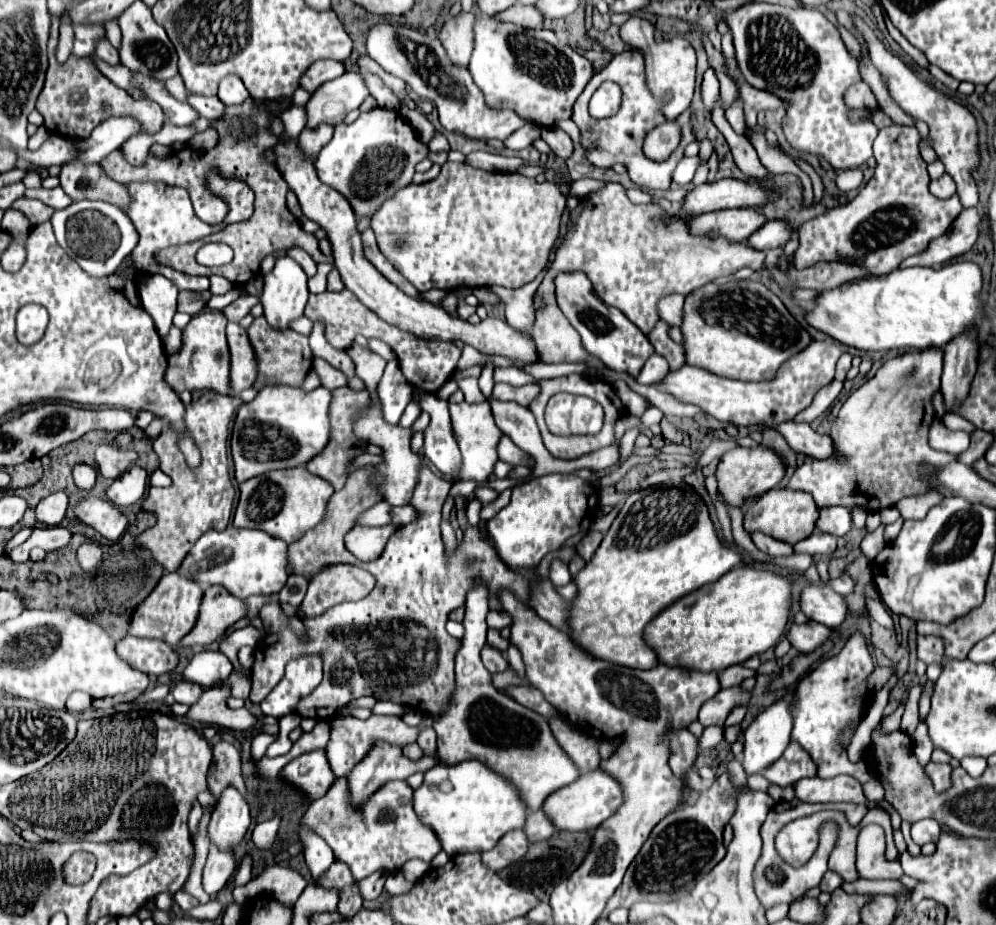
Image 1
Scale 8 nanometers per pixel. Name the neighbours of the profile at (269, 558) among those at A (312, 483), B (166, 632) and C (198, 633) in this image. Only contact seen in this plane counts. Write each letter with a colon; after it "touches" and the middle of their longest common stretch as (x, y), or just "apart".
A: touches (260, 530)
B: touches (191, 579)
C: touches (225, 590)

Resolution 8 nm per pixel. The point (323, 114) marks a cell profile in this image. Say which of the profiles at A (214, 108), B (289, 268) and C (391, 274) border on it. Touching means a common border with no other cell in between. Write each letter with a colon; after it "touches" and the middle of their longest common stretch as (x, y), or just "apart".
A: apart
B: apart
C: apart

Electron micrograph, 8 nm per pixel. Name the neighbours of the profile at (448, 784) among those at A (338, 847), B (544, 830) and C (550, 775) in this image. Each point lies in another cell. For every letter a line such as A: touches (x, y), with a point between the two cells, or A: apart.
A: touches (423, 822)
B: touches (526, 820)
C: touches (495, 772)

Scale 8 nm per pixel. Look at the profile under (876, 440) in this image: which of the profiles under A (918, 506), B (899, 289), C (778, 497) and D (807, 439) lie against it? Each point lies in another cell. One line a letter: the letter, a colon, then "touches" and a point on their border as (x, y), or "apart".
A: touches (911, 495)
B: touches (921, 349)
C: touches (805, 492)
D: touches (835, 450)

